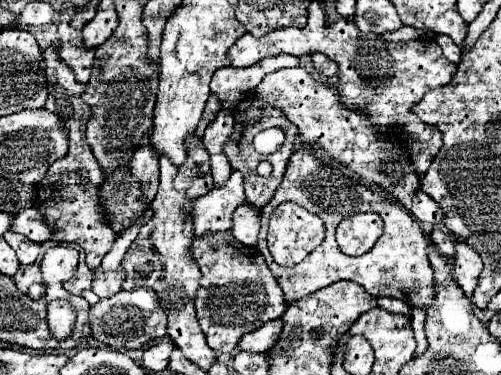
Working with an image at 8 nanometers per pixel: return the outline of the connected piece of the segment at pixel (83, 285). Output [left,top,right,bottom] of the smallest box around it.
[71,255,93,295]

